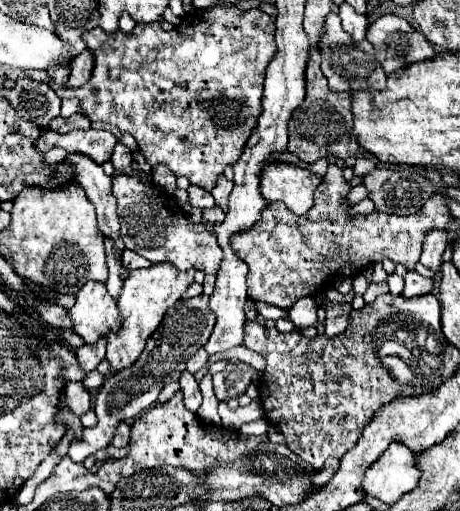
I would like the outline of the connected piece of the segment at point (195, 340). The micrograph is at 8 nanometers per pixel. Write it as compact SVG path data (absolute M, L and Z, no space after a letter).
M200 294L190 300L180 300L176 302L176 306L168 308L168 314L164 316L164 322L160 322L160 326L156 328L156 334L148 338L144 354L128 370L120 370L120 374L112 374L110 378L106 378L94 402L98 424L94 428L86 428L80 442L72 442L68 456L74 462L84 462L88 456L106 448L114 436L118 422L134 420L156 402L160 390L166 384L178 382L180 374L186 370L186 360L204 346L204 342L210 338L212 328L214 314L210 312L206 294Z

